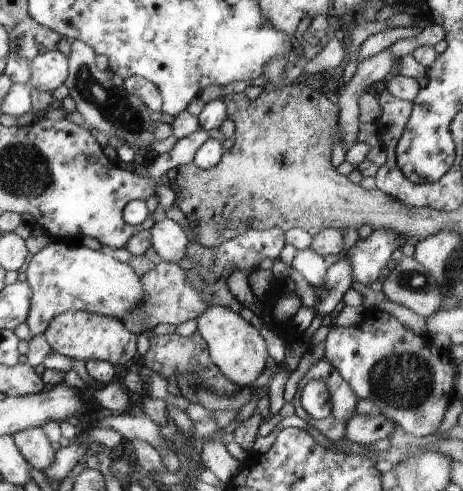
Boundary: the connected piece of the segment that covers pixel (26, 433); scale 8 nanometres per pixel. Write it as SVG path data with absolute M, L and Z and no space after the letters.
M42 428L26 429L12 435L18 450L29 464L43 473L54 462L57 445L52 444Z

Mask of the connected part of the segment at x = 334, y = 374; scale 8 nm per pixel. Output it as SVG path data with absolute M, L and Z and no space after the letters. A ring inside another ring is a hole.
M323 358L314 364L298 383L298 392L291 400L295 414L307 424L318 428L328 440L345 439L348 432L348 422L356 415L356 404L359 398L351 388L349 382L334 368L332 362ZM320 379L328 388L328 397L331 398L331 413L323 419L310 417L301 405L300 389L304 388L311 380Z

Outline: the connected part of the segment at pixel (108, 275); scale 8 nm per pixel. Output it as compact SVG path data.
M53 240L33 255L25 273L32 291L31 307L25 323L33 337L45 334L53 318L64 311L88 311L95 315L124 319L134 313L145 299L141 274L128 263L122 264L98 250L84 246L66 248L58 240Z

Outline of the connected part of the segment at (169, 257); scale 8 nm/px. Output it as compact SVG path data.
M158 214L151 228L152 248L163 261L178 262L188 256L189 244L182 227L172 219Z

